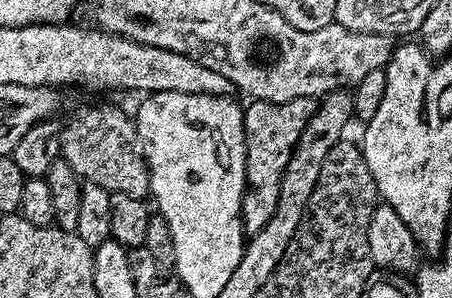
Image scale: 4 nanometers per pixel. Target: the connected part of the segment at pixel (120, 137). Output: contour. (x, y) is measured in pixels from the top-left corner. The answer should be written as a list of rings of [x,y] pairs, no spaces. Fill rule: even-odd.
[[[97,103],[94,107],[81,107],[69,120],[64,120],[61,128],[61,158],[71,165],[77,178],[99,185],[111,193],[131,193],[131,197],[145,199],[149,195],[149,167],[145,156],[139,150],[137,128],[134,120],[121,107],[109,103]]]

